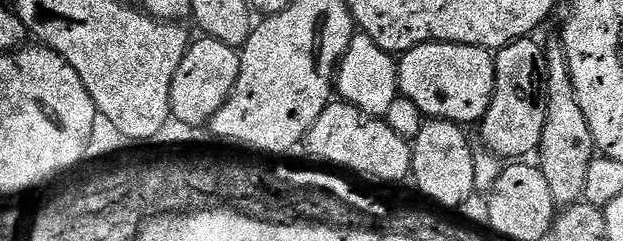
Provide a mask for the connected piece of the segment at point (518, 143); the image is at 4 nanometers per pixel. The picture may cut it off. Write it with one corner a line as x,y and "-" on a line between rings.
534,39
514,41
497,50
494,57
494,97
480,125
486,136
485,148
502,159
526,159
529,153
537,154
546,126
547,104
546,53

